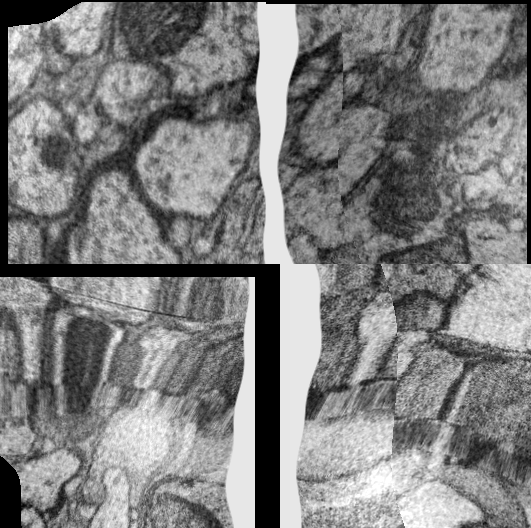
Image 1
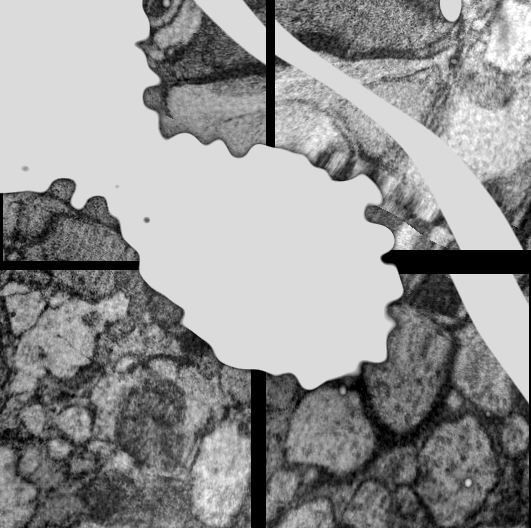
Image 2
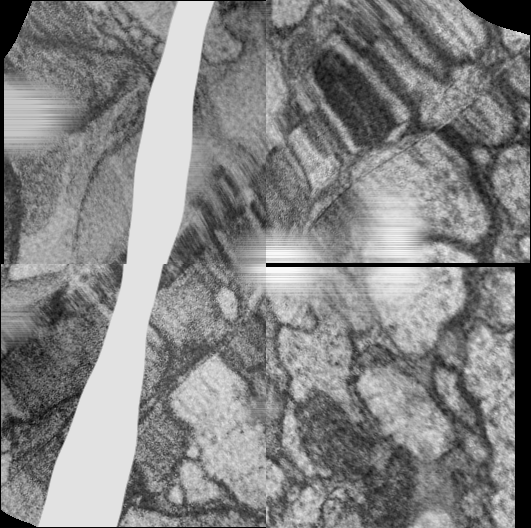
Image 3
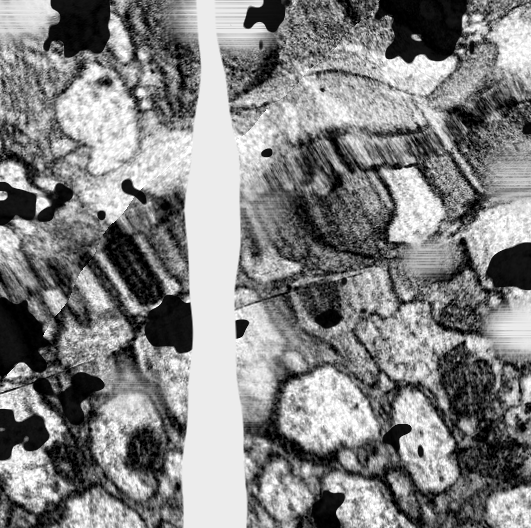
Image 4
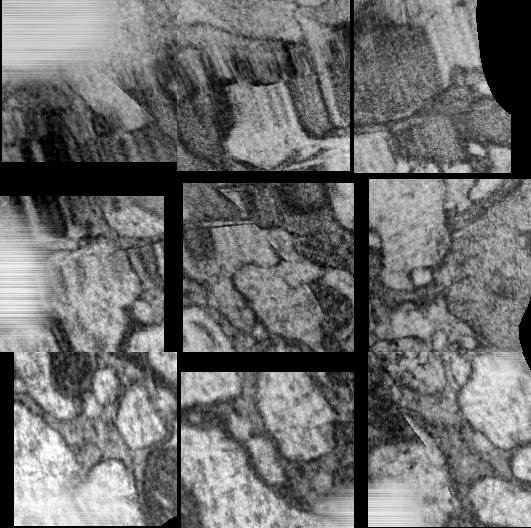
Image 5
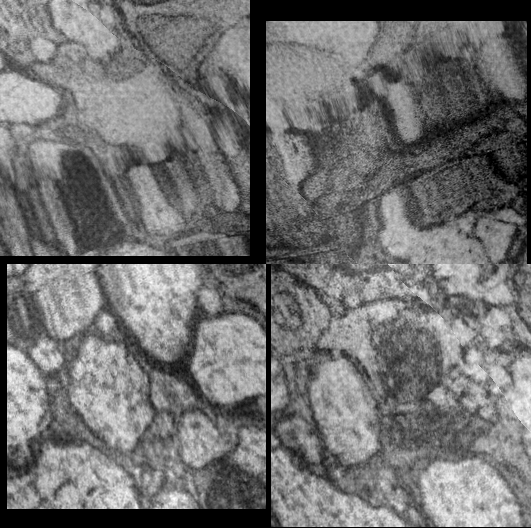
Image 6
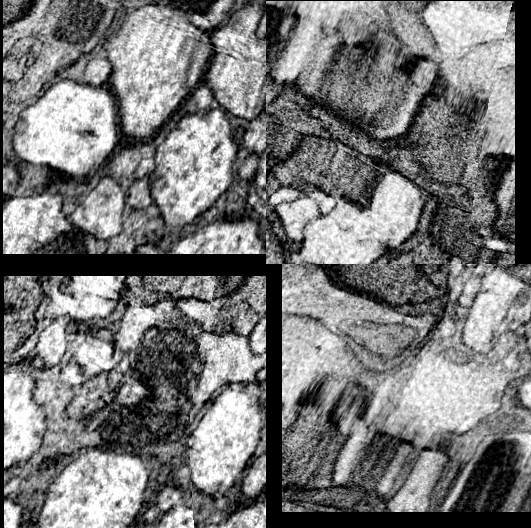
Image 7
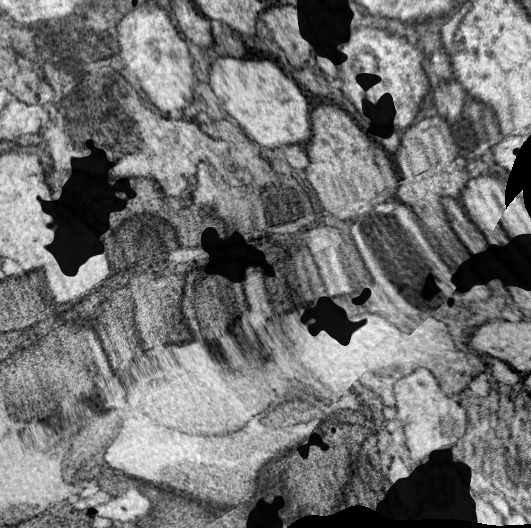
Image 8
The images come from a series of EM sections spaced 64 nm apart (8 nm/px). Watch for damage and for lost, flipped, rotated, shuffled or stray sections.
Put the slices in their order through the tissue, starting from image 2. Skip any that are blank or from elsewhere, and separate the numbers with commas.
2, 6, 7, 8, 3, 1, 4, 5

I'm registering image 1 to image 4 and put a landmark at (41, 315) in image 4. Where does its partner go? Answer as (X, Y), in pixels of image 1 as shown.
(9, 356)

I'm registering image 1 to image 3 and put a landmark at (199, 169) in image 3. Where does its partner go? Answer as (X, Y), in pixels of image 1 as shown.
(206, 445)

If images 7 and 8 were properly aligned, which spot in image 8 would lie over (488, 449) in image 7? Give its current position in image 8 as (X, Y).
(408, 299)

